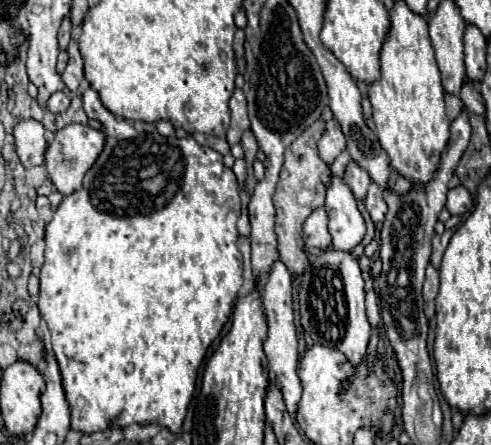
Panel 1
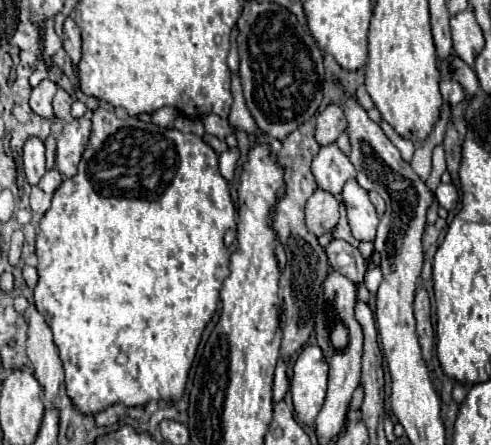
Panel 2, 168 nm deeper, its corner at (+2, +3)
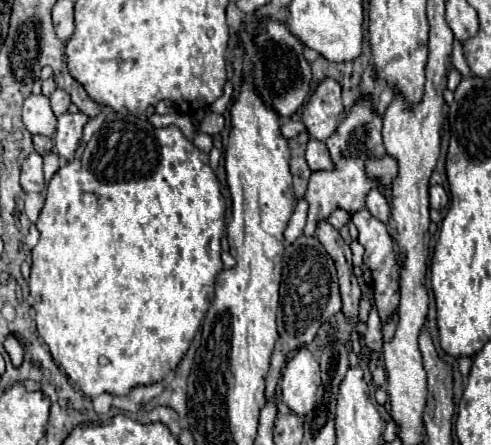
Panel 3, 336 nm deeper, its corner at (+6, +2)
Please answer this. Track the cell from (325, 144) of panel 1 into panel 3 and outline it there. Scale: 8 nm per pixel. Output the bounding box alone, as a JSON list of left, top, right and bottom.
[302,78,344,140]

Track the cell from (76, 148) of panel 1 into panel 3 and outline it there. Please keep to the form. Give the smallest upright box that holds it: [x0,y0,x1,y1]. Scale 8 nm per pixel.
[54,112,88,160]

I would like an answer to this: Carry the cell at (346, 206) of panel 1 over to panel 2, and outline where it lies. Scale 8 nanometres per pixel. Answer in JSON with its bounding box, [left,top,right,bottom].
[312,145,356,197]

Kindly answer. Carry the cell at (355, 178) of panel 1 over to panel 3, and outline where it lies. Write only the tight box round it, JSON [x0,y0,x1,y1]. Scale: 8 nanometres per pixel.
[352,208,400,320]

